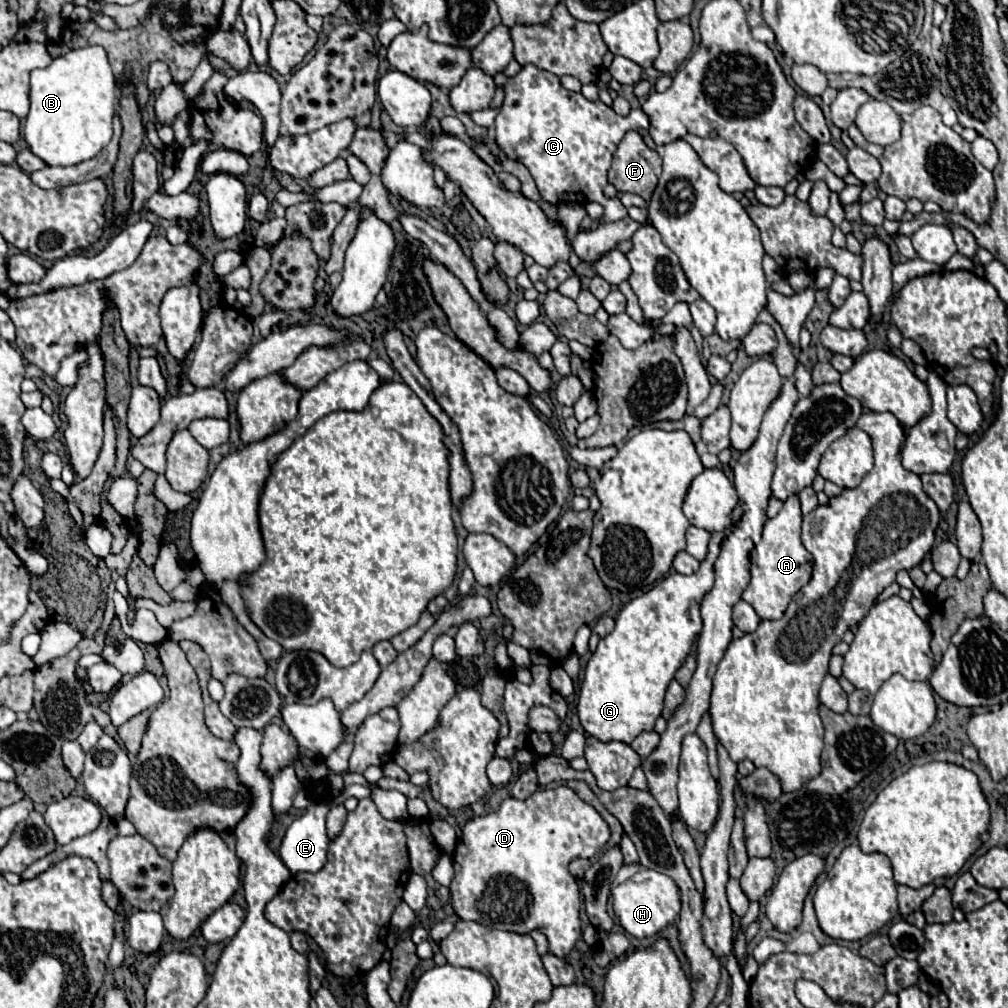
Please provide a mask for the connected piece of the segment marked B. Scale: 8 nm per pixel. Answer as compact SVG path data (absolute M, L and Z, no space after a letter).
M87 46L55 58L47 68L31 72L31 108L23 136L29 150L47 166L73 166L97 156L111 140L117 82L101 46Z

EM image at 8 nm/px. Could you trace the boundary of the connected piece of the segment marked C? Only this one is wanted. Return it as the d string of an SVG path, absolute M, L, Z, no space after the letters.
M527 64L521 68L519 74L515 74L513 78L507 78L507 82L503 84L503 90L505 90L505 100L495 118L495 142L507 154L507 158L519 160L527 166L533 180L537 182L541 196L551 204L559 204L561 196L563 196L563 202L595 200L603 206L605 212L602 220L607 224L625 218L627 208L619 200L605 198L603 186L607 184L607 172L611 168L611 158L617 144L621 142L627 130L635 130L635 126L631 124L631 114L627 118L617 116L613 108L605 106L601 100L589 102L583 94L565 90L555 74L541 70L535 64Z

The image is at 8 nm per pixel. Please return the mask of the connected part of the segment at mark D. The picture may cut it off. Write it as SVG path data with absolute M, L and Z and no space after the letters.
M559 786L553 790L539 790L527 800L507 798L497 812L473 818L463 826L463 836L453 854L455 878L449 886L451 904L459 918L473 920L497 930L527 934L533 928L541 930L549 940L549 952L563 958L571 952L581 936L581 892L577 880L569 874L567 866L573 858L591 858L609 840L607 822L585 804L573 790Z

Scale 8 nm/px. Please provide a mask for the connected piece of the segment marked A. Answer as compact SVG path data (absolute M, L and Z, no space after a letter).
M789 496L779 510L779 514L765 522L763 538L749 554L751 560L751 580L749 586L743 590L743 600L749 602L755 612L765 620L781 618L791 596L809 582L813 570L813 558L801 544L801 508L799 498Z

